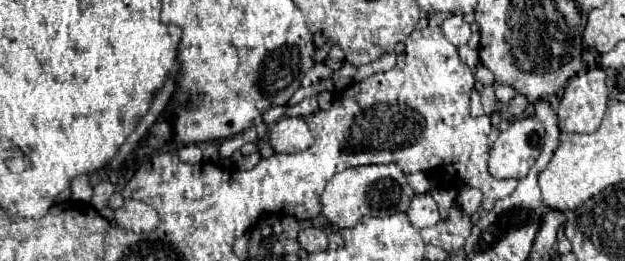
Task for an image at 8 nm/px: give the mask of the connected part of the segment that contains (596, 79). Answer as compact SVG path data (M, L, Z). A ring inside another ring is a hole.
M591 68L569 78L555 112L563 132L589 134L599 128L605 108L605 72L601 68Z

